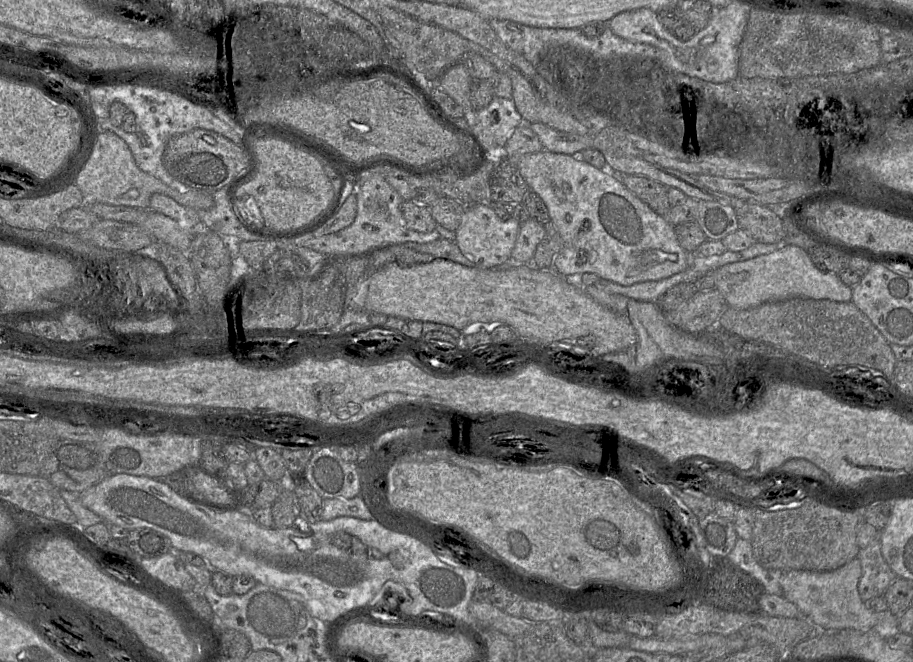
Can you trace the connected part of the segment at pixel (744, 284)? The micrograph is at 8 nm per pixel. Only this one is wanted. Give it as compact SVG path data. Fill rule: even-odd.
M782 245L769 254L726 264L709 274L713 274L713 288L721 293L728 307L735 309L750 309L763 303L792 298L852 301L852 288L844 284L837 273L818 269L807 252L796 245Z

